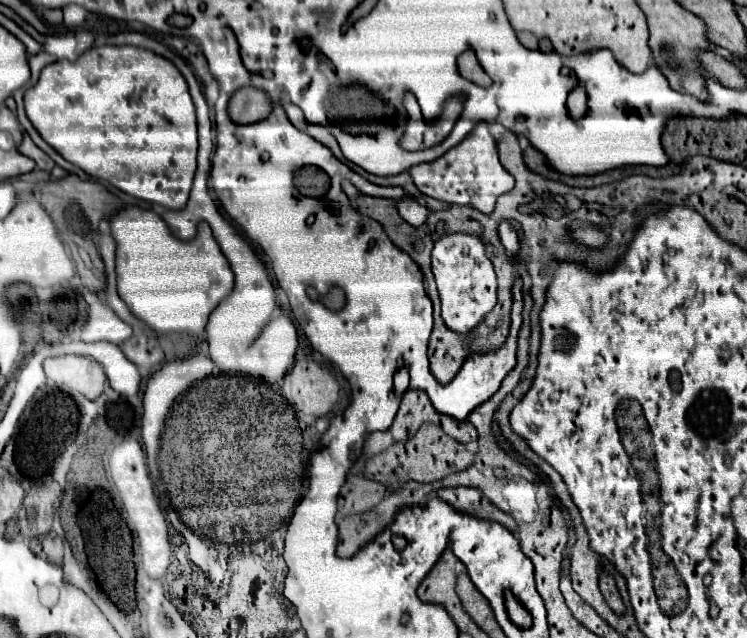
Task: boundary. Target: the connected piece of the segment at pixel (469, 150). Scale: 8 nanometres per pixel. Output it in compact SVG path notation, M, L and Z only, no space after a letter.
M478 122L474 130L454 148L450 148L442 158L434 162L416 164L410 168L410 176L416 188L430 198L448 204L468 204L480 212L492 212L496 202L496 186L512 186L512 174L498 160L498 146L490 134L488 122Z

